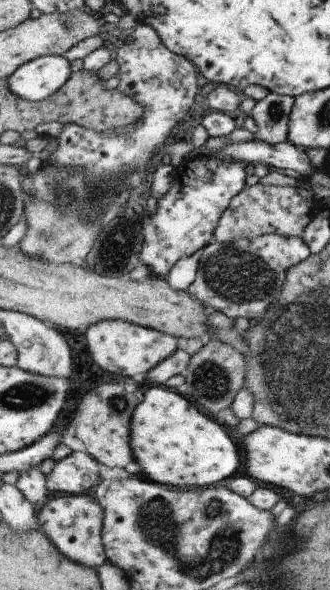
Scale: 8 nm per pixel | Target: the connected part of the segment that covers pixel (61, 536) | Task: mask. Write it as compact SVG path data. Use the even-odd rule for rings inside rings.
M94 492L82 495L53 496L38 511L38 522L44 532L65 556L85 567L99 568L108 560L104 543L106 510L93 496Z

